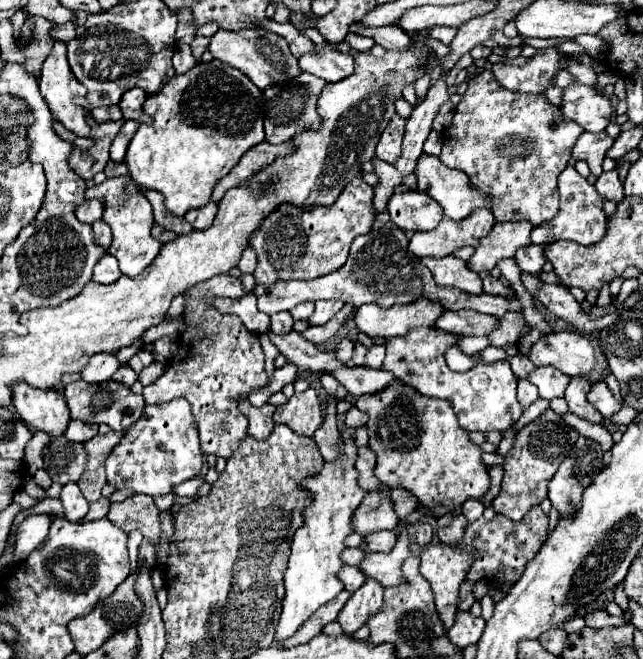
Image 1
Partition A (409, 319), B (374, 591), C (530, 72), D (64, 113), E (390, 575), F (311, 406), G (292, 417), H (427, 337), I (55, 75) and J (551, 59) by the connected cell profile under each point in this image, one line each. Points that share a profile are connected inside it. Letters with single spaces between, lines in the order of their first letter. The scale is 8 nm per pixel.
A
B
C J
D I
E
F G
H

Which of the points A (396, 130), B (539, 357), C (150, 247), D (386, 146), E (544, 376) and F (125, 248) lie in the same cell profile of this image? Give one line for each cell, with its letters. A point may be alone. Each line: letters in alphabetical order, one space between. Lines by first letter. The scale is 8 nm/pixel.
A D
B
C F
E

